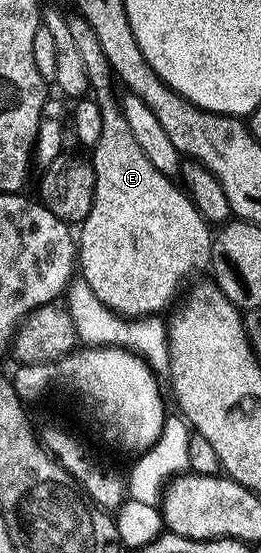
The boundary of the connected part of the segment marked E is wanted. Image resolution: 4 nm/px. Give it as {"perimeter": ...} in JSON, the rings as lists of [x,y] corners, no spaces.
{"perimeter":[[[83,18],[73,19],[70,30],[82,53],[82,59],[86,61],[86,74],[90,74],[92,83],[91,91],[102,106],[104,119],[102,138],[90,156],[97,188],[94,190],[93,209],[78,232],[78,268],[83,283],[94,290],[98,302],[102,302],[117,316],[156,318],[164,314],[160,312],[166,311],[168,307],[171,309],[177,303],[175,300],[180,287],[195,272],[211,265],[214,232],[202,214],[198,214],[194,202],[183,187],[173,177],[162,174],[158,166],[146,158],[142,146],[138,146],[138,138],[134,138],[134,130],[130,130],[130,122],[126,122],[124,117],[121,101],[112,97],[114,73],[102,50],[102,42],[98,42],[98,34],[94,34],[88,21]]]}

